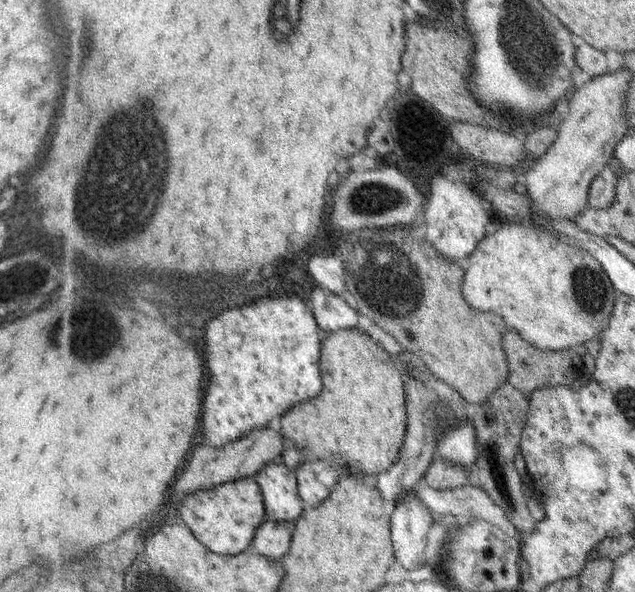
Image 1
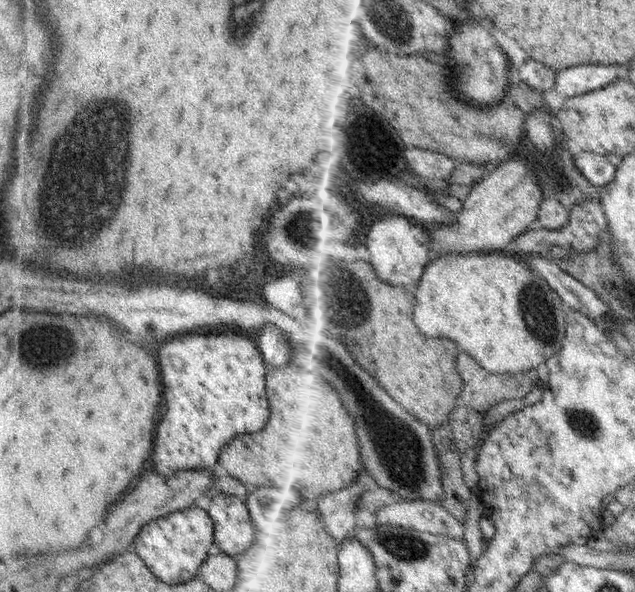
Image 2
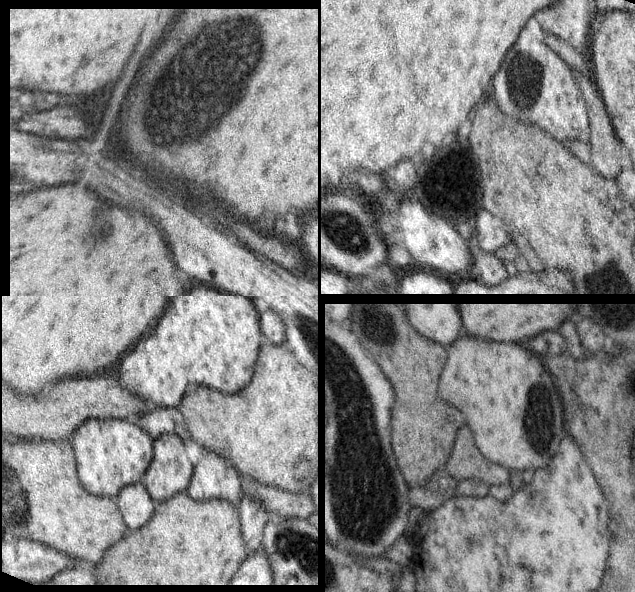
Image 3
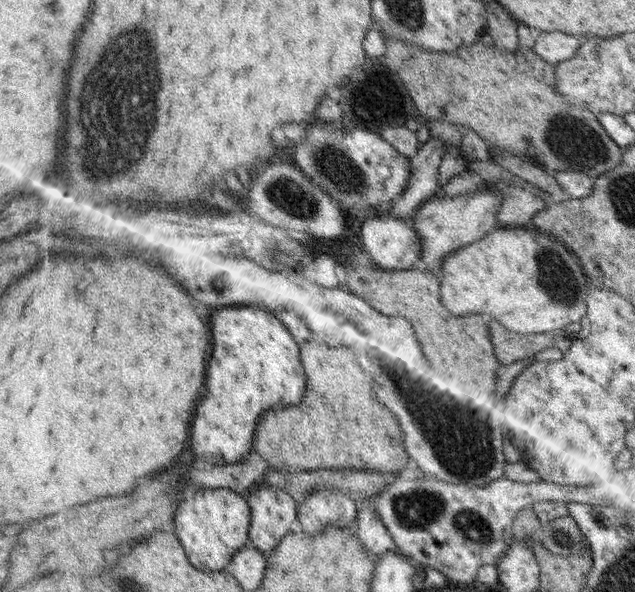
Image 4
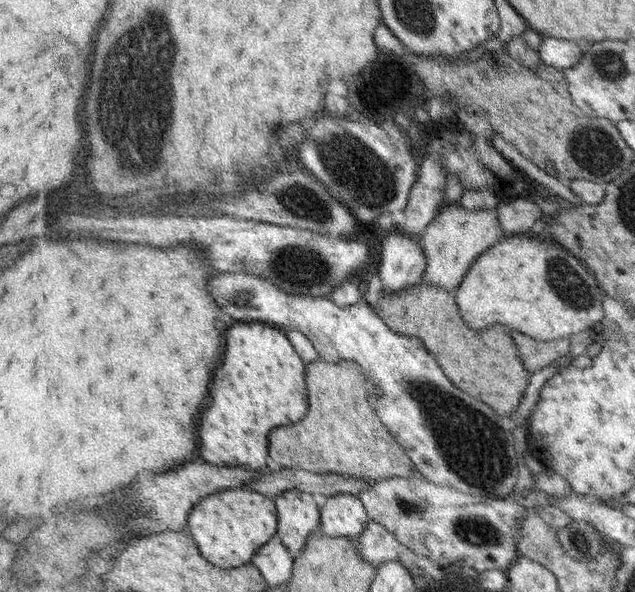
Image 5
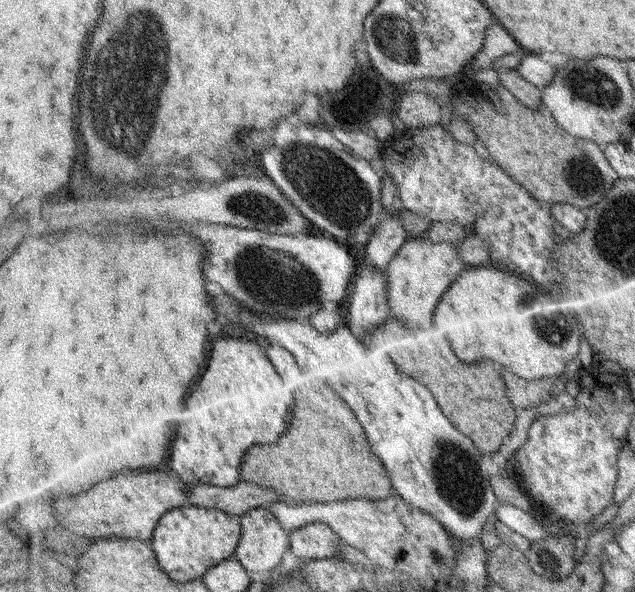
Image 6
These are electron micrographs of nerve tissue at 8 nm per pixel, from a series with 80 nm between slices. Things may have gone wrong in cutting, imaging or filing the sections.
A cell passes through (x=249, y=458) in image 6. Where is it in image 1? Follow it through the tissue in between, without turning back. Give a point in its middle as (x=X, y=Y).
(x=363, y=417)

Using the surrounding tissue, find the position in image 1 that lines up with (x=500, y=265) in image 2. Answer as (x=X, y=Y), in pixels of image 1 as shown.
(x=548, y=247)

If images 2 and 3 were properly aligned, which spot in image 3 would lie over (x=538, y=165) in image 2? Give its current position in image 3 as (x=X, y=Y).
(x=598, y=274)

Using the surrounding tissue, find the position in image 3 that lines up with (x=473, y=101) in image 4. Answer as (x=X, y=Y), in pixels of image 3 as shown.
(x=542, y=214)

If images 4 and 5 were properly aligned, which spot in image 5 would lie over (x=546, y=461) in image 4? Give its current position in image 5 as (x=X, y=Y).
(x=562, y=467)

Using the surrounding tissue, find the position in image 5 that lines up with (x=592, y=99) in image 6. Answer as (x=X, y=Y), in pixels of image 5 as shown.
(x=603, y=79)

